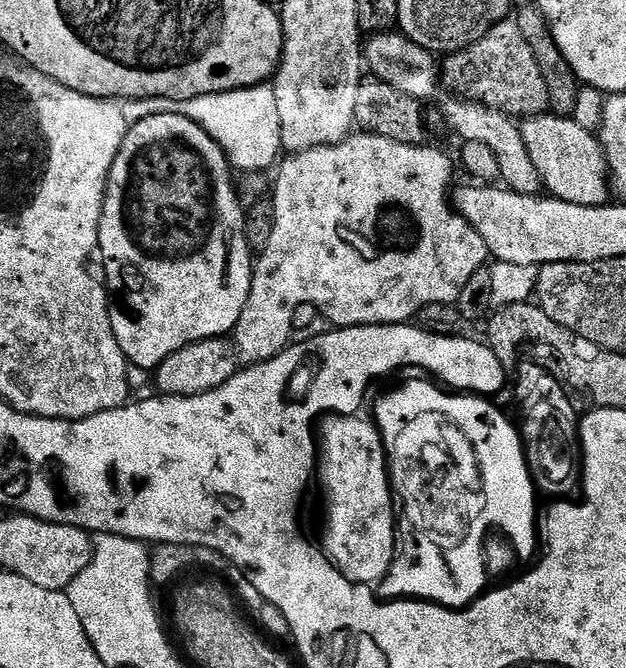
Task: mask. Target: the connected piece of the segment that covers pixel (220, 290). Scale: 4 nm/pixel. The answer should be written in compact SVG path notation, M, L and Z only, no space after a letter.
M154 114L154 118L142 118L142 122L131 125L110 166L108 181L104 187L104 201L100 211L98 226L98 260L104 263L103 283L110 297L108 313L114 330L114 338L118 338L118 346L122 346L122 354L129 365L155 370L164 359L170 358L175 351L190 346L191 343L202 342L204 339L227 337L235 332L238 318L242 318L242 310L246 310L246 298L250 298L252 285L252 269L254 256L246 242L244 233L245 209L240 208L240 200L236 197L236 188L232 185L234 169L229 164L222 146L198 126L198 122L190 122L182 114Z

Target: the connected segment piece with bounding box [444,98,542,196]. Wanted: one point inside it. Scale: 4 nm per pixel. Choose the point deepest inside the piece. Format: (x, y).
(474, 122)

